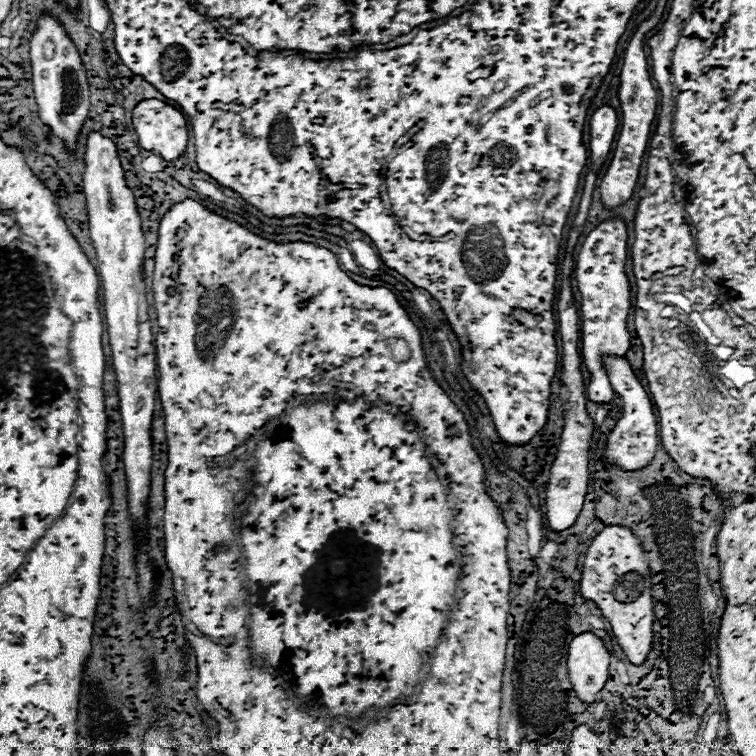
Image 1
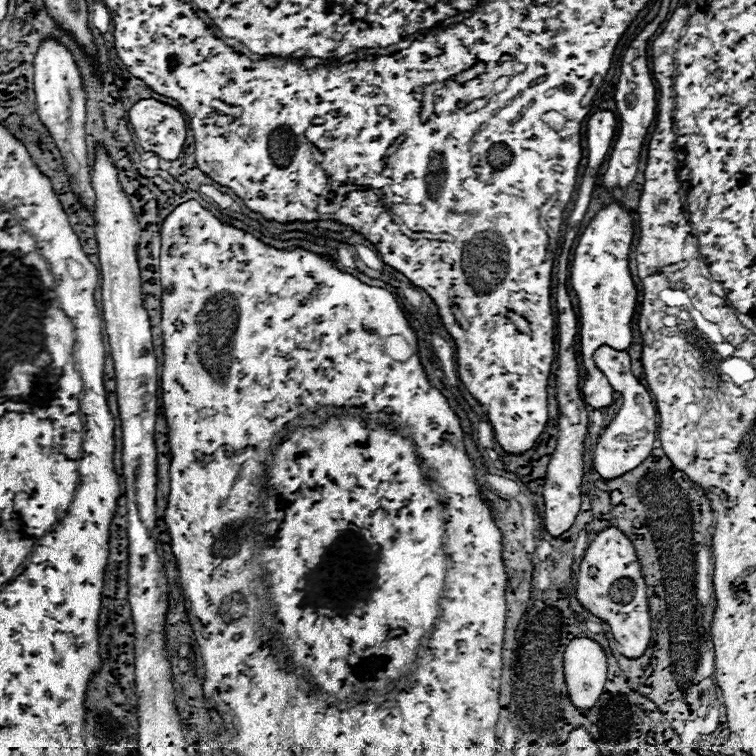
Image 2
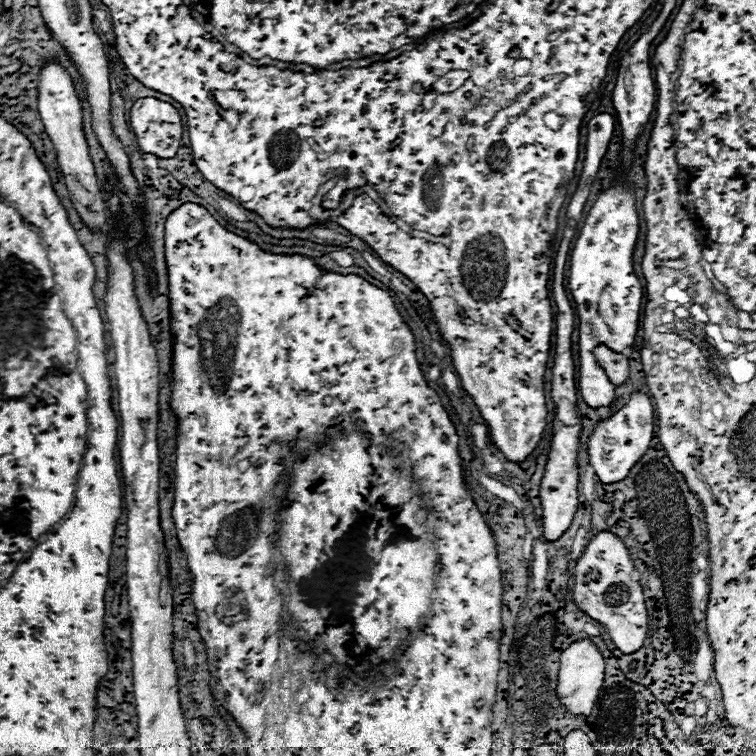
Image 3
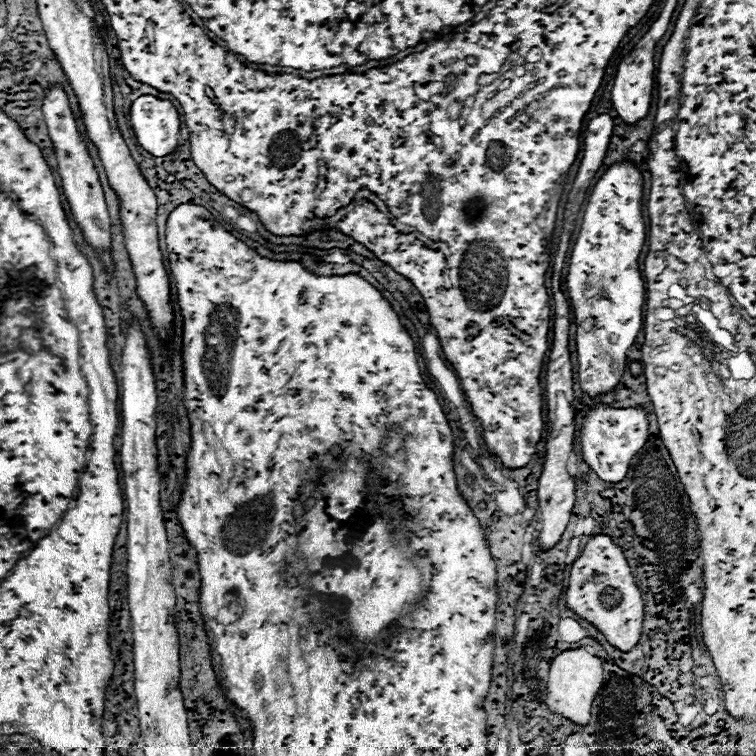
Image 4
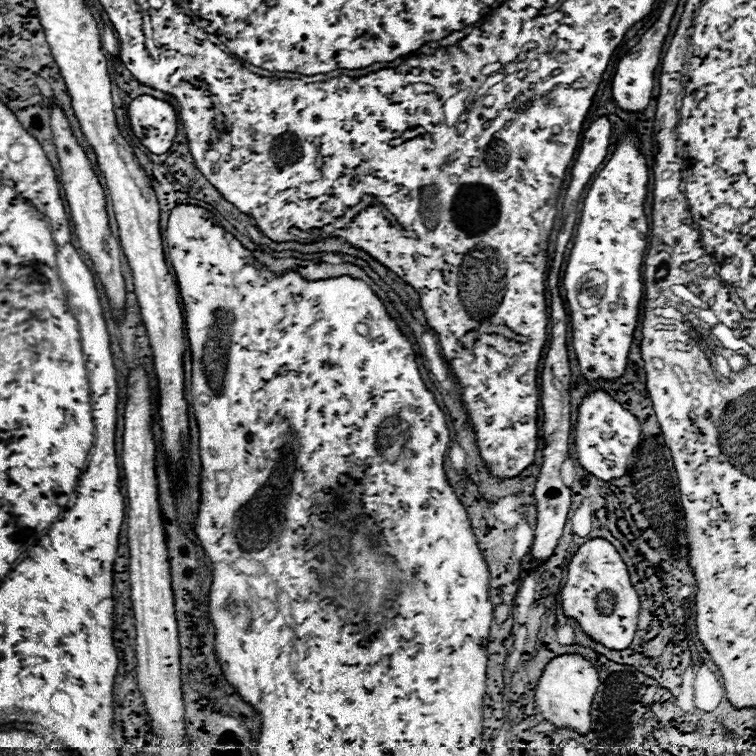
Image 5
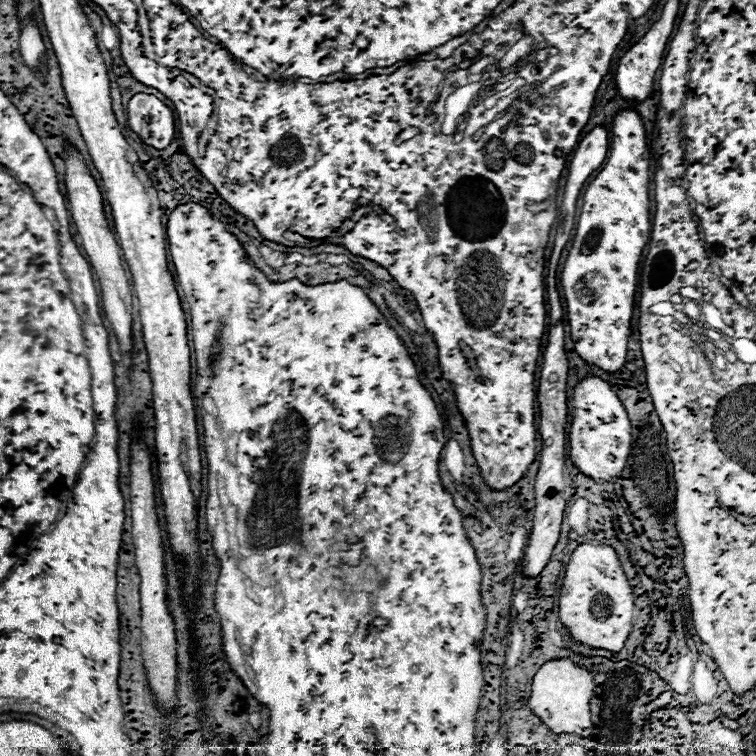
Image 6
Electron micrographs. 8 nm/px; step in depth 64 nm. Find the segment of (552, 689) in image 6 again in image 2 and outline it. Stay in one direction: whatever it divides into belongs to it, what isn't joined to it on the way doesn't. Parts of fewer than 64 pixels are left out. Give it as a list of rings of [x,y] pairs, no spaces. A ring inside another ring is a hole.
[[[586,636],[574,638],[564,652],[564,682],[570,702],[580,710],[590,710],[606,682],[606,654],[602,646]]]

